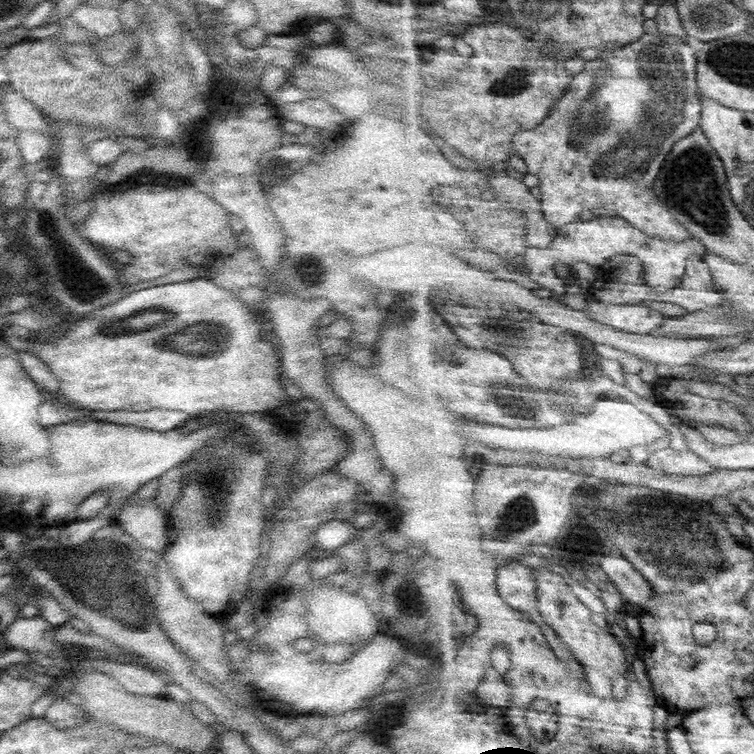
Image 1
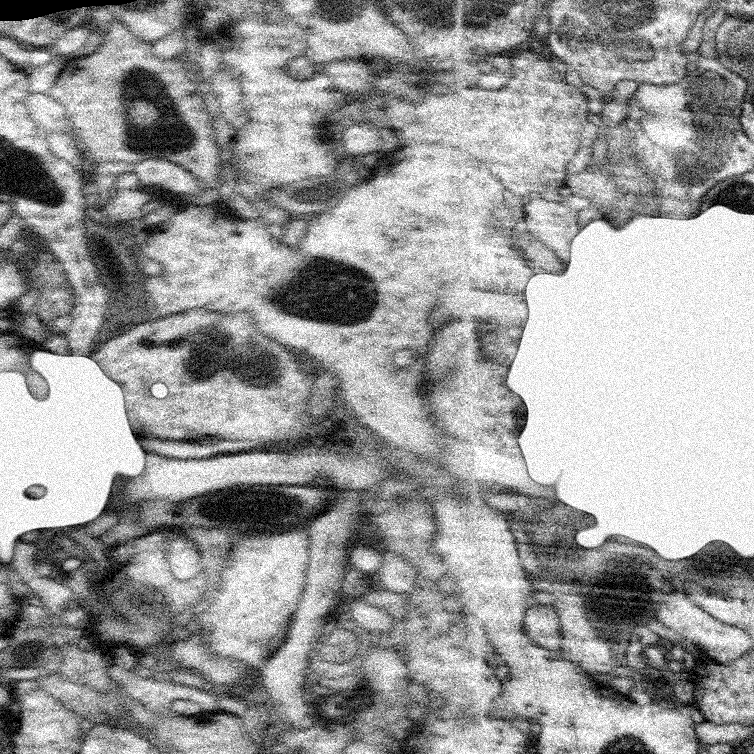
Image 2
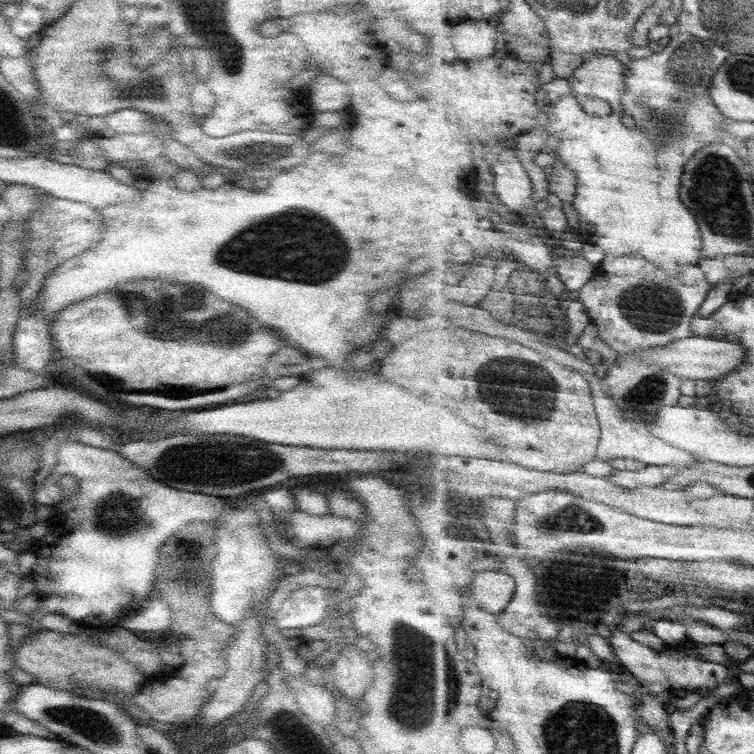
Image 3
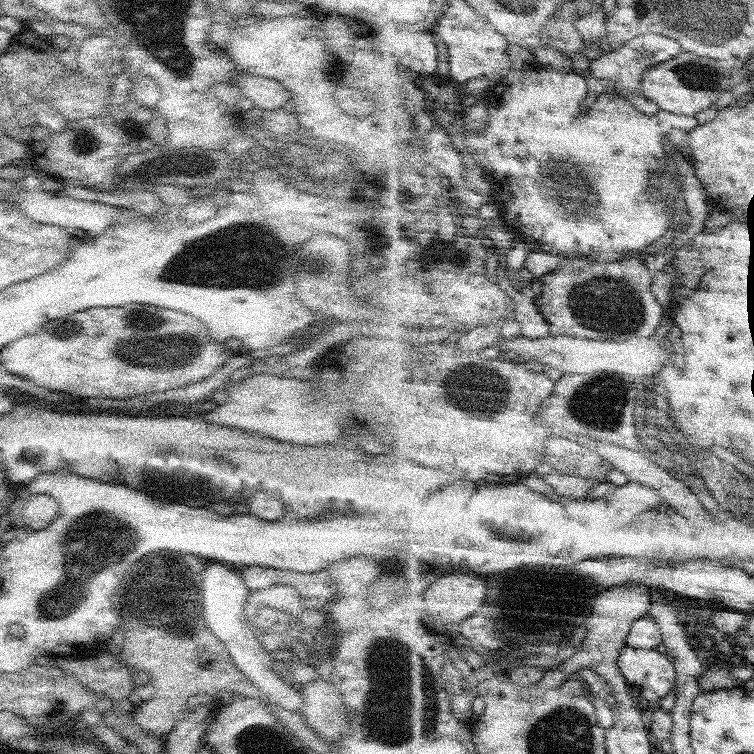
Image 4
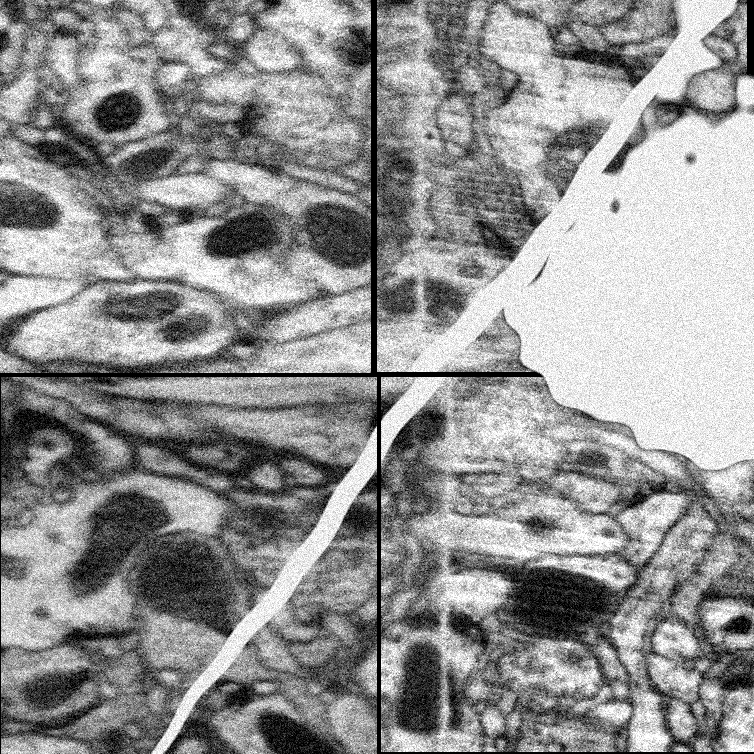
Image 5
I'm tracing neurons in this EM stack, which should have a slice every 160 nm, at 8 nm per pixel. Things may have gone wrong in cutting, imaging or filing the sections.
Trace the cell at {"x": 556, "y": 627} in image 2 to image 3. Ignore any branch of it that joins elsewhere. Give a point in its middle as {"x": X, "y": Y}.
{"x": 494, "y": 591}

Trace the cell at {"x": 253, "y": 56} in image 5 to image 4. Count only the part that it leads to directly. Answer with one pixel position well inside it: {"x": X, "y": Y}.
{"x": 266, "y": 93}

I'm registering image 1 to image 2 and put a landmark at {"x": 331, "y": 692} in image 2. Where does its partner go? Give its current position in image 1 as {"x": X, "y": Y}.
{"x": 289, "y": 671}

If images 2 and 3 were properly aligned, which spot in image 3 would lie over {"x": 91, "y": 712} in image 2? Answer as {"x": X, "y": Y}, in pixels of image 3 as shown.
{"x": 49, "y": 663}

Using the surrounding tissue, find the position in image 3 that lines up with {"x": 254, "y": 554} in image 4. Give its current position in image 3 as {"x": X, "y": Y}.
{"x": 281, "y": 542}

